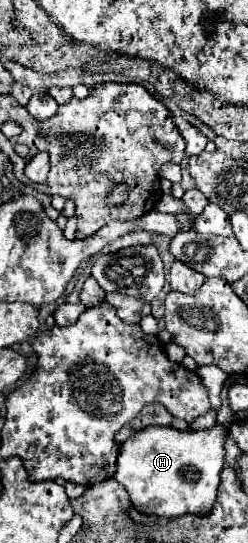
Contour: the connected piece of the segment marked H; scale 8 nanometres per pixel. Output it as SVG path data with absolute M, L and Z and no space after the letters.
M148 426L120 446L114 478L126 486L132 504L142 514L176 518L184 514L206 516L214 502L224 466L224 428L174 430L170 426Z

